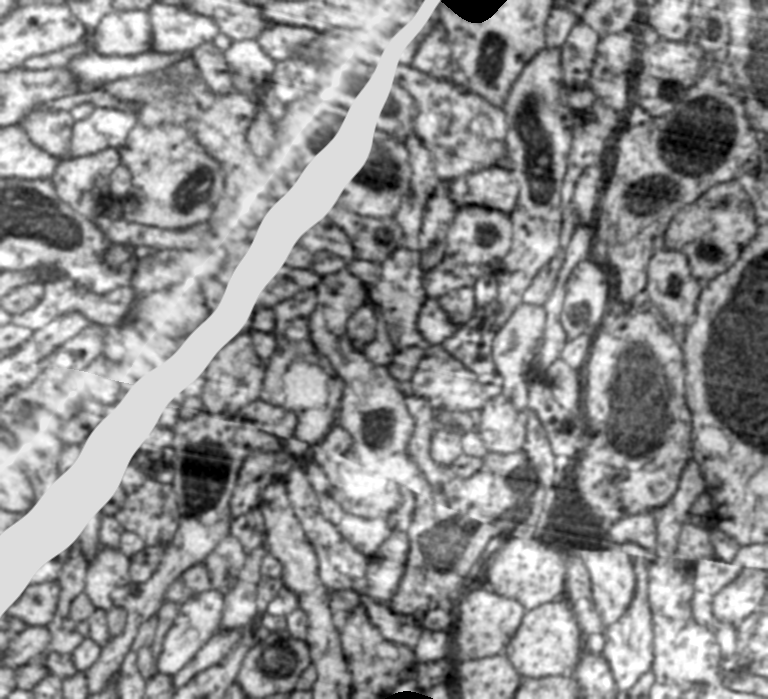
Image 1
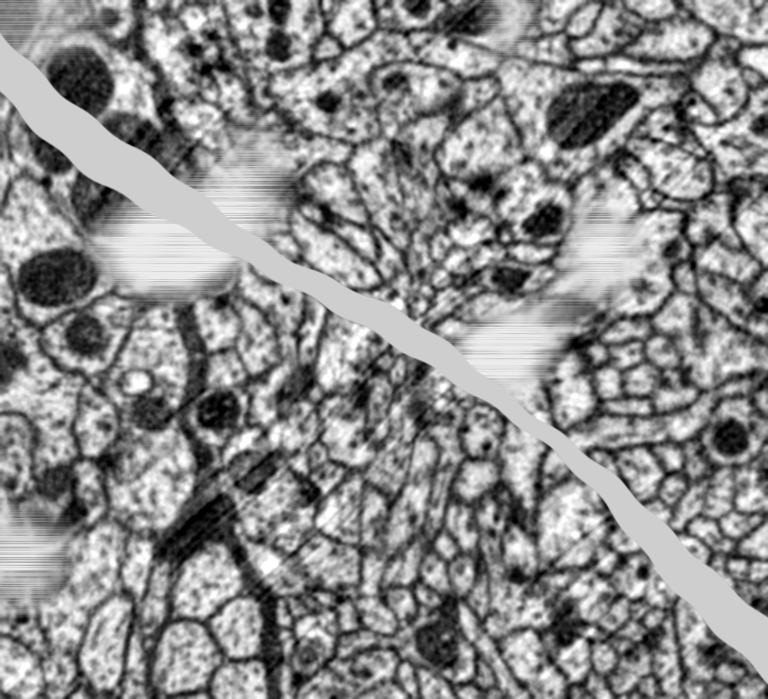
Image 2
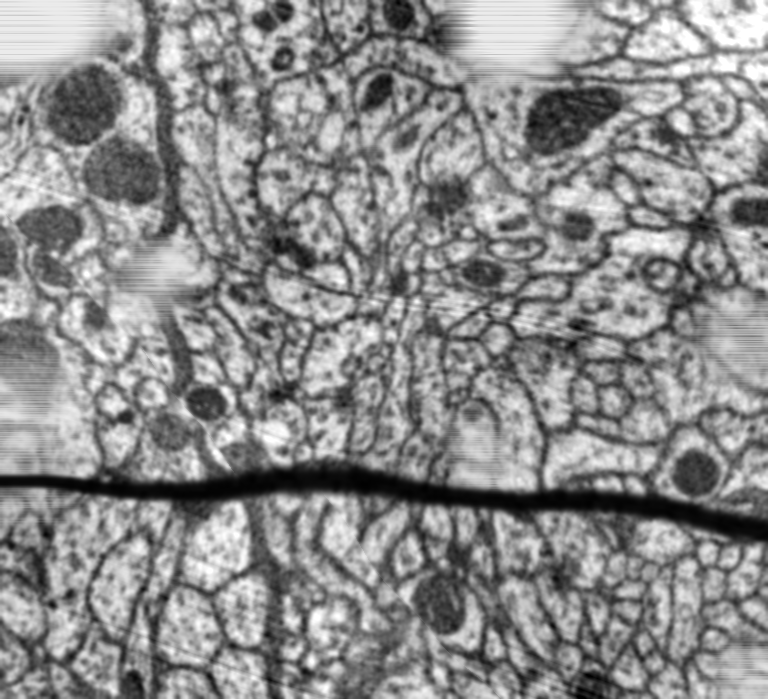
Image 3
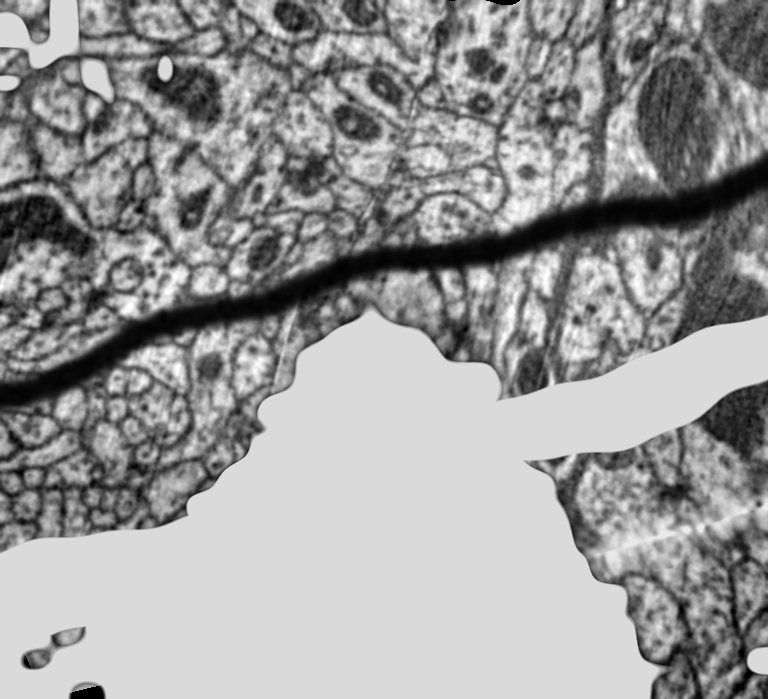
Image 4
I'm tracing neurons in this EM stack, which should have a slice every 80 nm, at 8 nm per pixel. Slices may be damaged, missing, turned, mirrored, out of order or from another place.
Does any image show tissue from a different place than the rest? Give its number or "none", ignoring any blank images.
none

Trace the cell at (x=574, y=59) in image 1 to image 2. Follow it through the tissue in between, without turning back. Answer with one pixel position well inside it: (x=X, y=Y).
(x=193, y=17)

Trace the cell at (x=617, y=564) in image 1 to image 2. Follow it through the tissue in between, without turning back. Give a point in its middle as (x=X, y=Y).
(x=103, y=654)

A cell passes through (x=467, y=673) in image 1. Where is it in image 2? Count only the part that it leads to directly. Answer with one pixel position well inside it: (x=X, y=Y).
(x=243, y=688)

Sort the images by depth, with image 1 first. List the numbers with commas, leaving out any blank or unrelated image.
1, 4, 3, 2

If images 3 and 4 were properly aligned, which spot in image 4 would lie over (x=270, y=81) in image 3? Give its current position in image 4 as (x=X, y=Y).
(x=498, y=122)

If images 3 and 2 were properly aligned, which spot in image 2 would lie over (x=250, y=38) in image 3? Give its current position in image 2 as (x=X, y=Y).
(x=242, y=25)

